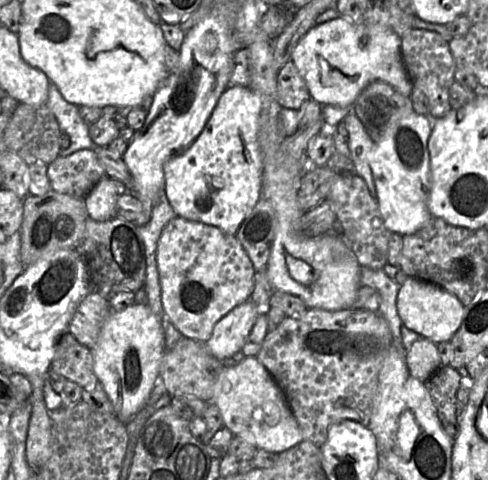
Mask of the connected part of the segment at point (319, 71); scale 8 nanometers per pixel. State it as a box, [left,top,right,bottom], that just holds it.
[290,16,414,107]

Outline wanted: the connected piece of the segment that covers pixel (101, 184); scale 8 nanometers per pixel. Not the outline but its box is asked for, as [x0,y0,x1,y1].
[85,175,118,221]

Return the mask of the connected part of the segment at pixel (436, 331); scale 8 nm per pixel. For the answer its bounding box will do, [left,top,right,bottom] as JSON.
[397,277,465,344]

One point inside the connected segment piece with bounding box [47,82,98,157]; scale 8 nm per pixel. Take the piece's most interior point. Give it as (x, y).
(68, 116)

